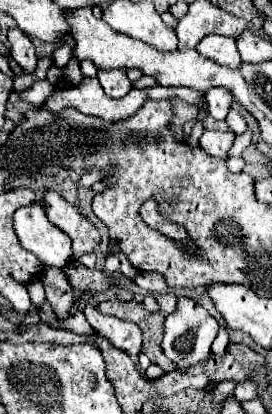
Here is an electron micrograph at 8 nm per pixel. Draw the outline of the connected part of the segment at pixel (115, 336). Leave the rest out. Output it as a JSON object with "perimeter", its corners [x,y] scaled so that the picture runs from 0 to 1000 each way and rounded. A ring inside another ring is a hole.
{"perimeter":[[[316,734],[309,758],[316,758],[316,773],[331,778],[331,787],[346,797],[360,797],[375,812],[390,812],[412,826],[412,836],[456,845],[485,865],[507,860],[515,831],[522,831],[522,797],[500,783],[456,778],[426,763],[375,758],[375,754],[360,754],[360,744],[346,734]]]}

